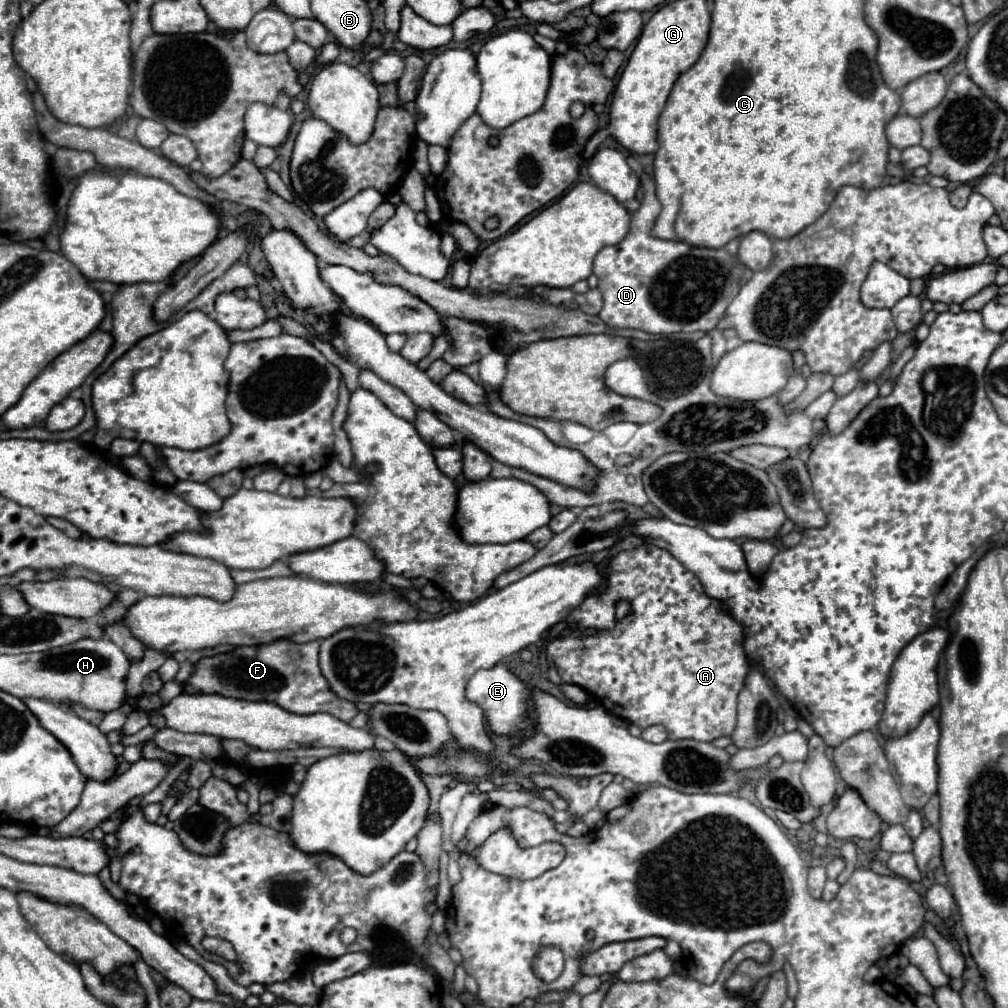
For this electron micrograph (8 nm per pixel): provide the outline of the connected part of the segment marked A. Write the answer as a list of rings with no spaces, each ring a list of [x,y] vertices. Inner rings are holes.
[[[642,544],[634,550],[620,552],[612,558],[608,572],[610,592],[606,590],[598,596],[588,596],[582,606],[568,616],[568,622],[580,628],[598,628],[600,634],[590,638],[556,638],[546,648],[546,654],[554,660],[562,680],[592,692],[610,714],[620,716],[642,730],[660,724],[674,740],[694,738],[700,742],[730,736],[736,722],[736,700],[750,670],[742,648],[742,626],[720,602],[708,598],[700,580],[664,548]],[[624,598],[632,602],[632,614],[616,622],[614,604]]]

